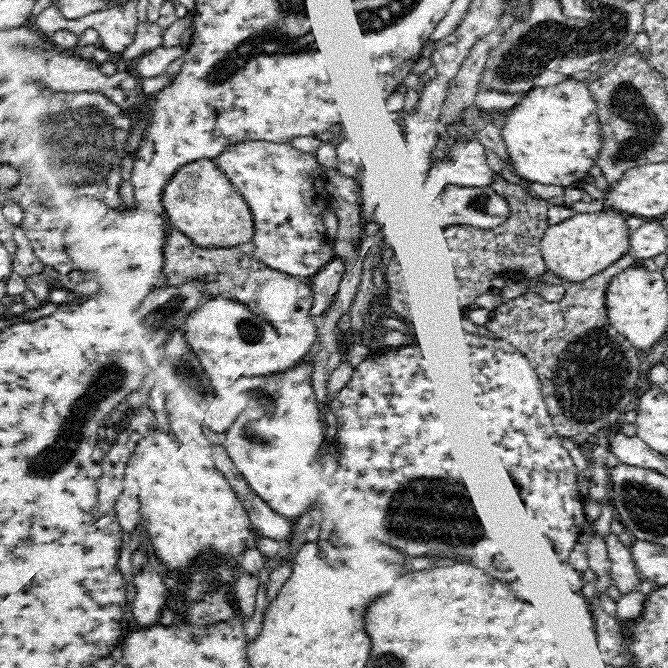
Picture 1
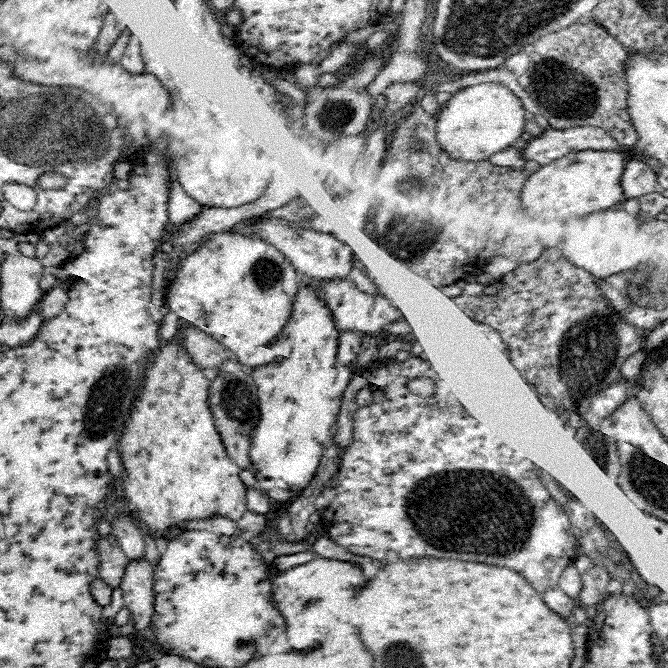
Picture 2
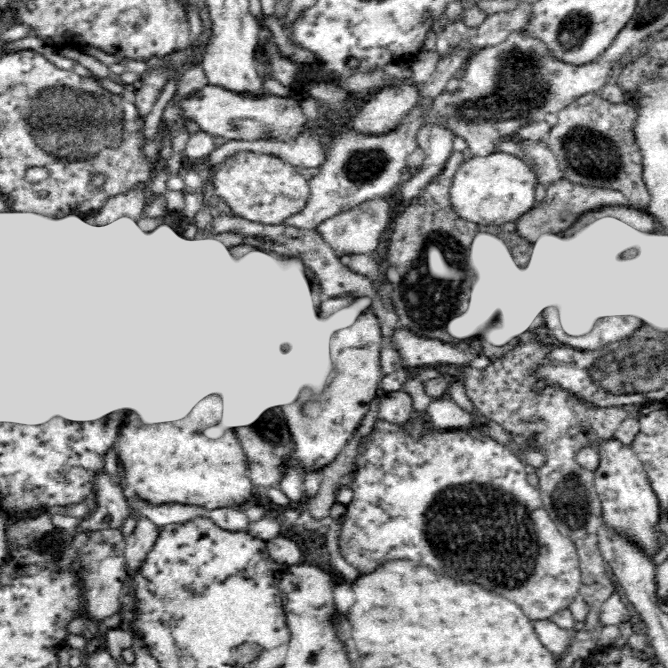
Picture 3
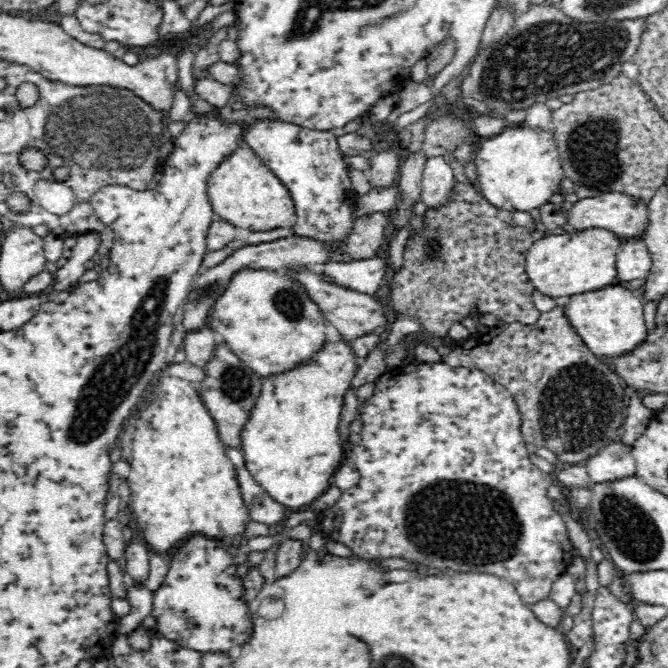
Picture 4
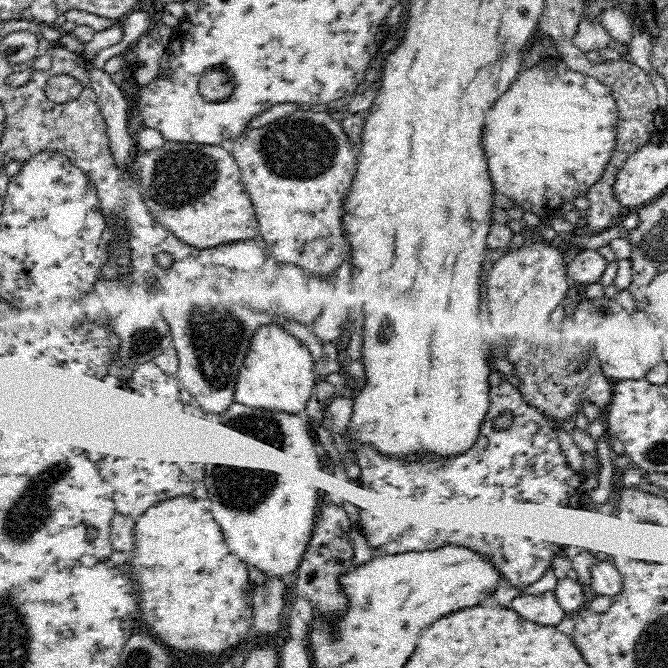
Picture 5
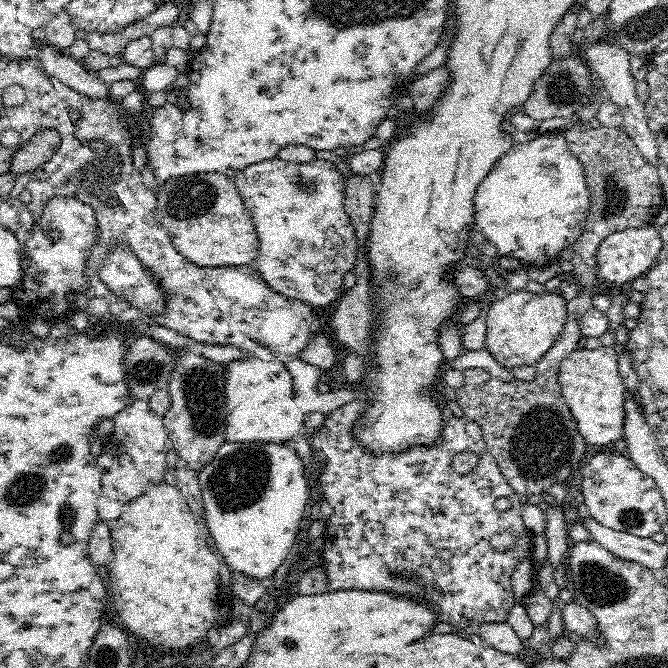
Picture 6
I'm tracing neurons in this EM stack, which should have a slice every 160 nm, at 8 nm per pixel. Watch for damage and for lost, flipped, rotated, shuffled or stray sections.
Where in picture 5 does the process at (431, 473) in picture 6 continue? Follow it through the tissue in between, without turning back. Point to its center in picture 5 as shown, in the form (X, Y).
(515, 479)

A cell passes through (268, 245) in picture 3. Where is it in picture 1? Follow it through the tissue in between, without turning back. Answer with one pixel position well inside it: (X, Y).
(482, 208)

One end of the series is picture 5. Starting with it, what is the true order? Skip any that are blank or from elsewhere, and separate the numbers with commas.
5, 6, 1, 4, 2, 3

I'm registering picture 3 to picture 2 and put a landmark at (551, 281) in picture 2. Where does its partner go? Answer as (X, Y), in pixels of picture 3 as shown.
(542, 346)

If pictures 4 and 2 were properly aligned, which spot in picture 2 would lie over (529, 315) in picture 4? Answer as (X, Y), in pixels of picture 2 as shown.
(535, 250)

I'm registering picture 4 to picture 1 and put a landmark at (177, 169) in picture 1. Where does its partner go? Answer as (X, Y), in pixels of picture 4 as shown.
(209, 157)

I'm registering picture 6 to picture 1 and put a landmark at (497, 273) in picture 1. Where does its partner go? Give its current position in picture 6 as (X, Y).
(447, 342)

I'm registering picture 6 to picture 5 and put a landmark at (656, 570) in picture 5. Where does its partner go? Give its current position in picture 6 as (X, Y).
(615, 599)

